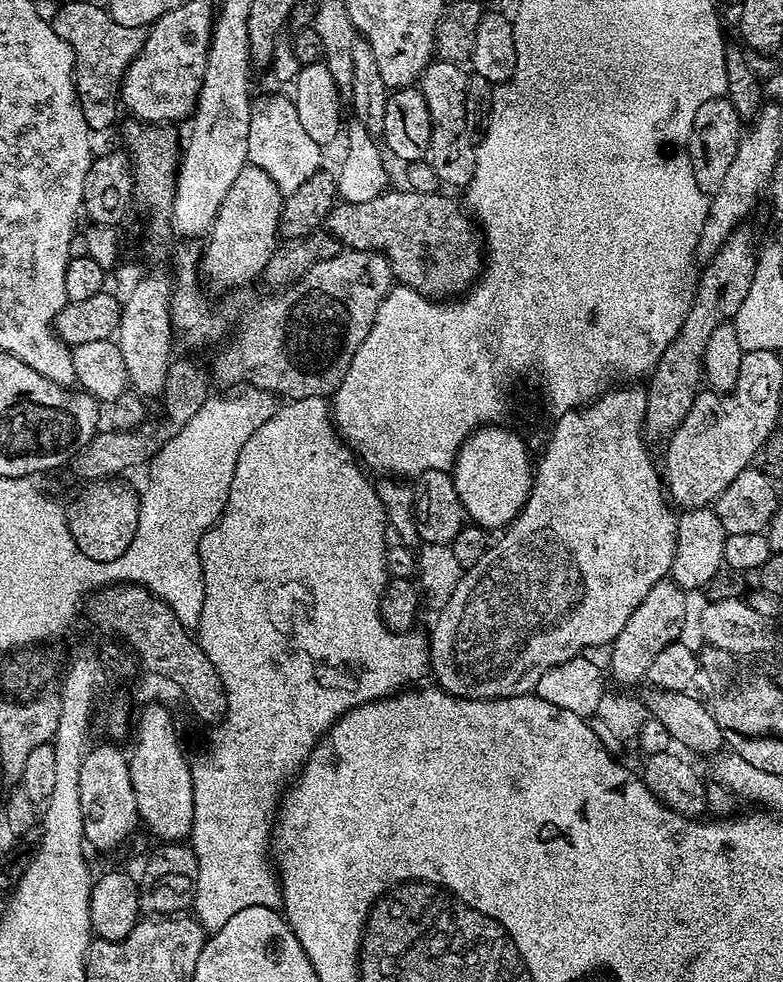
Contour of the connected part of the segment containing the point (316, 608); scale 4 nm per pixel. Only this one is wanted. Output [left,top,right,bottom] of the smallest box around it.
[190,396,430,933]

